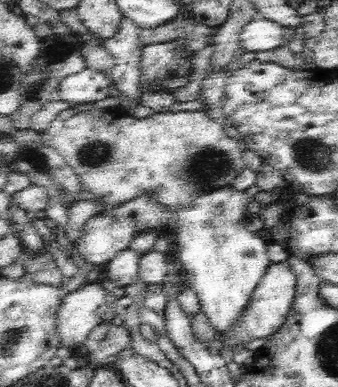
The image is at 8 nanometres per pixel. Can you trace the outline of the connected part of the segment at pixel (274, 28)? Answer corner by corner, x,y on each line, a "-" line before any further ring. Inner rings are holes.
256,17
241,30
238,46
245,52
271,51
283,44
284,27
263,17

